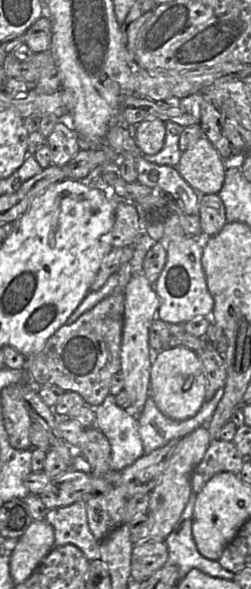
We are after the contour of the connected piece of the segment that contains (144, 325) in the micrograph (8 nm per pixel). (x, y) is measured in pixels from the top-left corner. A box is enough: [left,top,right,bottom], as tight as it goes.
[121,275,159,417]

